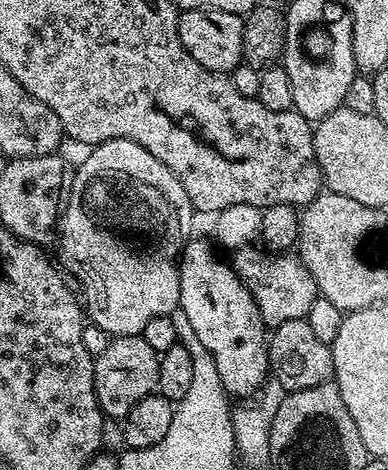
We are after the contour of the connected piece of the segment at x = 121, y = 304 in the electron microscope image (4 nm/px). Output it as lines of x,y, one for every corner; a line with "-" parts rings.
109,139
91,151
94,152
82,164
77,164
68,209
62,217
60,243
62,239
65,270
78,278
85,314
106,337
142,335
145,326
156,315
154,306
158,299
154,295
176,297
180,293
179,259
191,238
190,226
196,212
188,193
184,193
184,185
180,185
172,169
136,141

